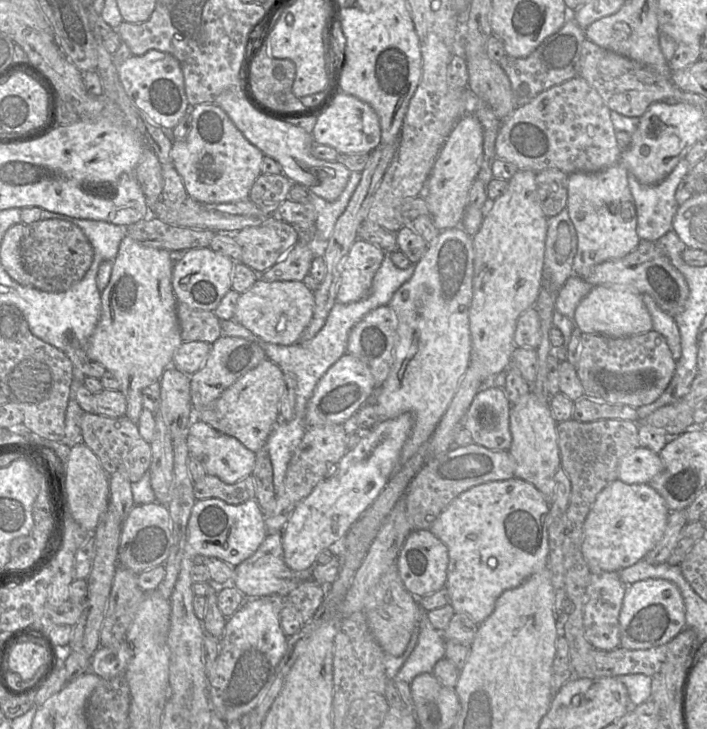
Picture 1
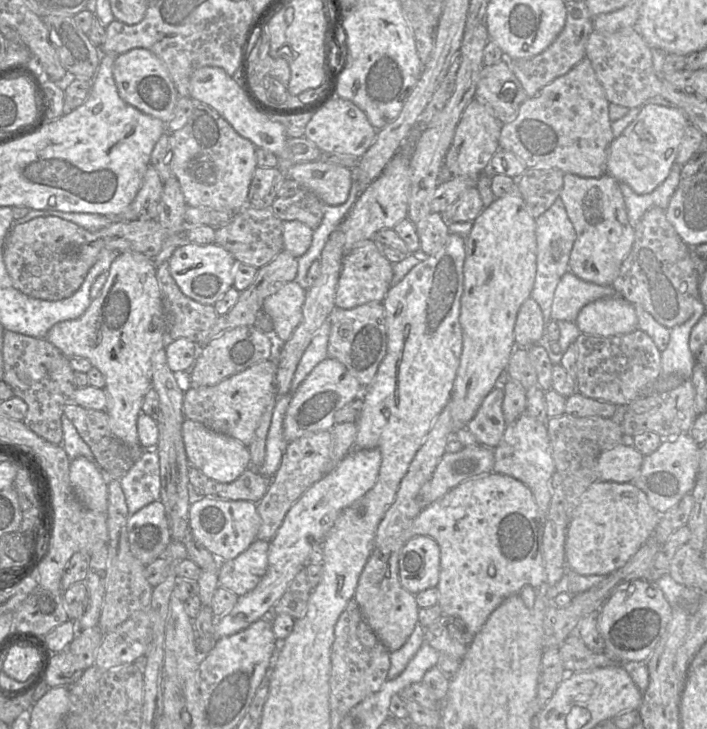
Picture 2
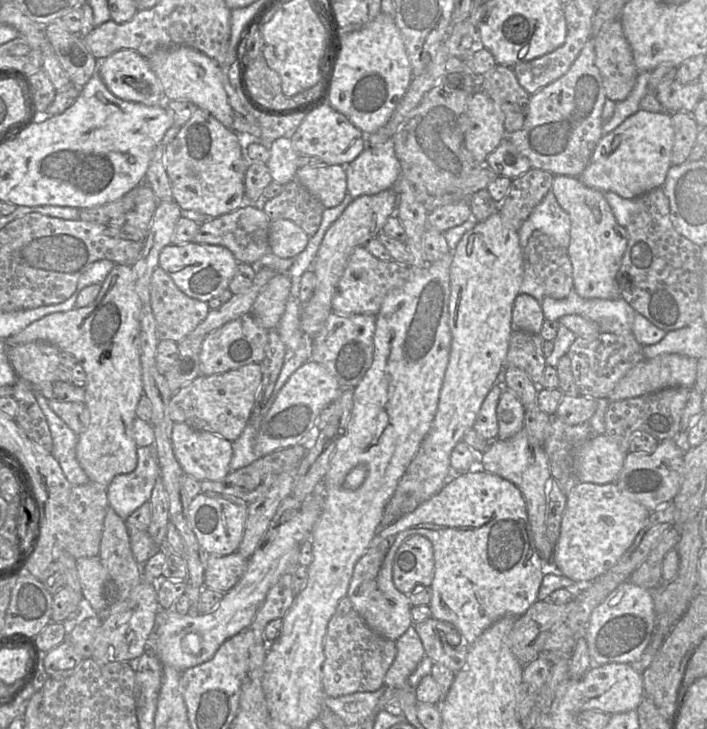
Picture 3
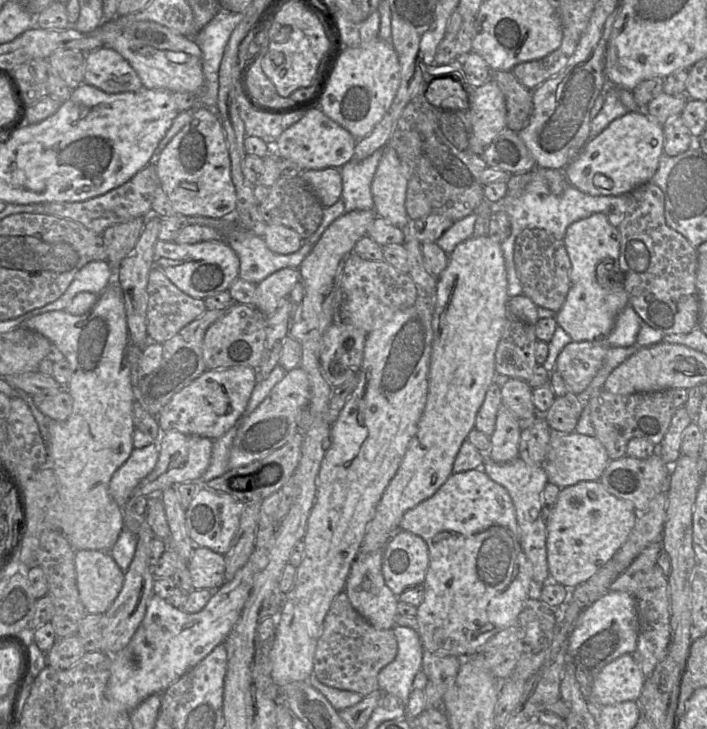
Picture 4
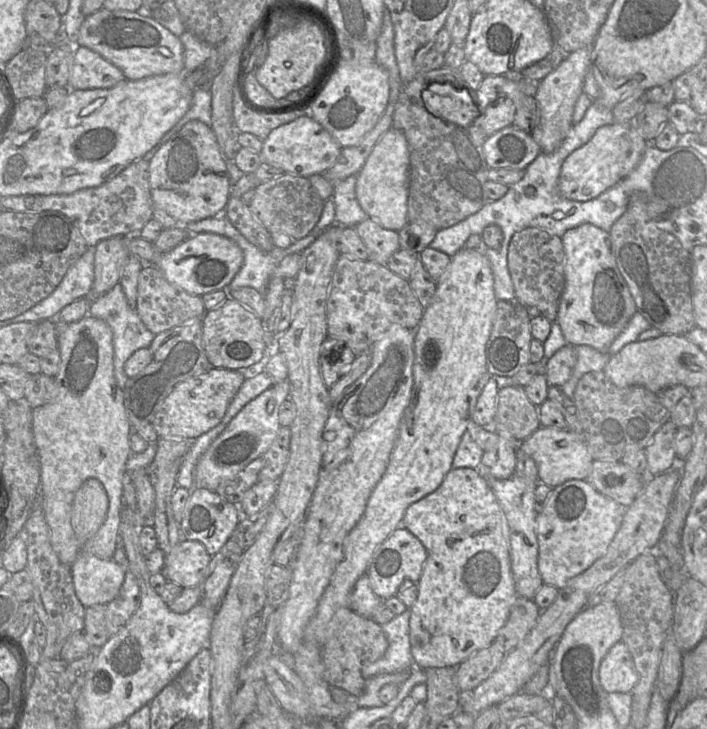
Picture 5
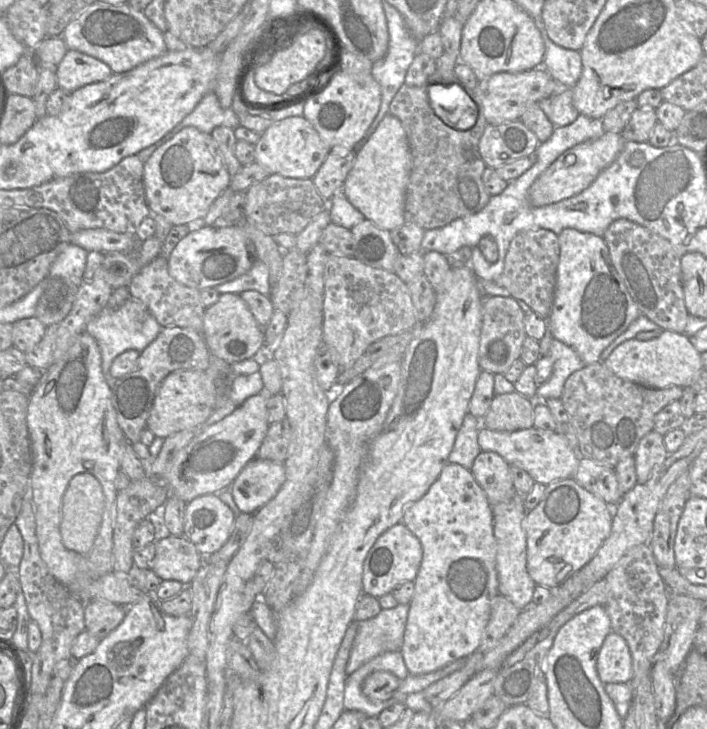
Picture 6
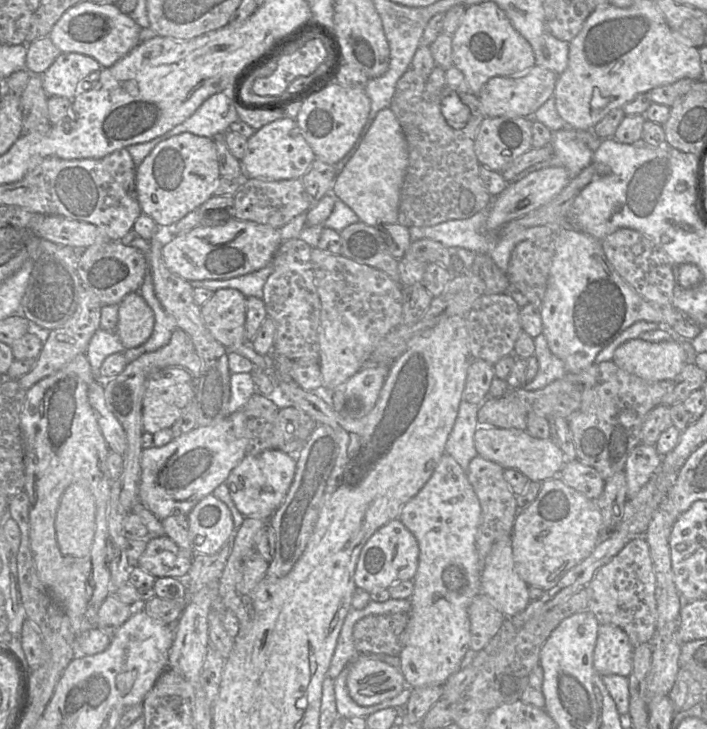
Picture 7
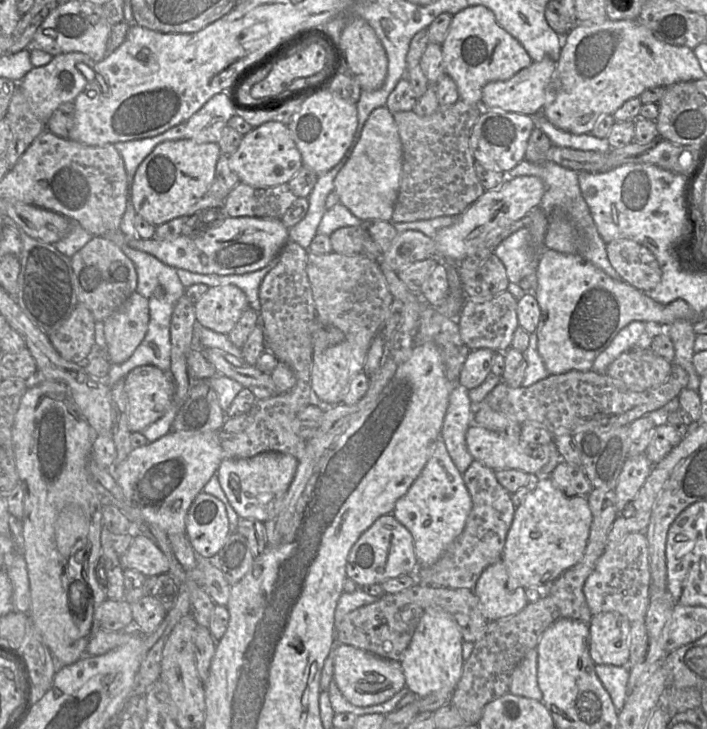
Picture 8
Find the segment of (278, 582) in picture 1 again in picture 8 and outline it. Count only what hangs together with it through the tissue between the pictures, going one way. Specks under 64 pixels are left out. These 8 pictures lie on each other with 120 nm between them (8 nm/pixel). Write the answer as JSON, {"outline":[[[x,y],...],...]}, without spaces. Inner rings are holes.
{"outline":[[[137,535],[125,554],[120,556],[124,569],[132,569],[147,576],[158,576],[169,572],[169,560],[160,548],[145,535]]]}

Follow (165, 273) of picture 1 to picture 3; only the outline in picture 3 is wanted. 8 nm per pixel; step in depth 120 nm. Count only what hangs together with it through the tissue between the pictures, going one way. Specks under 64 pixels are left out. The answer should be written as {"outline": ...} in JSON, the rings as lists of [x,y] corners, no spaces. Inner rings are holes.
{"outline":[[[116,264],[111,272],[108,274],[104,282],[102,283],[102,287],[97,298],[90,303],[89,305],[82,308],[74,308],[67,312],[55,312],[49,315],[44,316],[43,318],[31,323],[20,333],[13,335],[7,339],[5,339],[7,346],[16,346],[20,344],[25,344],[29,342],[42,341],[47,342],[56,346],[59,351],[63,350],[68,352],[72,356],[74,356],[79,364],[83,367],[87,381],[85,383],[85,406],[88,408],[90,414],[89,425],[86,430],[78,436],[78,442],[76,446],[76,458],[77,461],[85,472],[90,482],[98,483],[107,487],[113,478],[120,474],[126,474],[132,472],[137,466],[137,448],[135,439],[133,439],[133,422],[136,418],[136,407],[141,396],[144,394],[143,392],[143,382],[142,382],[142,368],[140,362],[140,331],[141,331],[141,301],[138,294],[135,291],[134,286],[134,274],[131,266]]]}

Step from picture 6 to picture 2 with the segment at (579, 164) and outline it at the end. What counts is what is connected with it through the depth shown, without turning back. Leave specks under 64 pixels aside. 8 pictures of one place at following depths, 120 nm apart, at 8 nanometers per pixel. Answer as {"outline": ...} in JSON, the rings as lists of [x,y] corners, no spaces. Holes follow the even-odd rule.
{"outline":[[[643,105],[635,119],[611,143],[607,158],[607,174],[620,183],[628,184],[639,195],[650,194],[670,174],[688,124],[684,113],[676,107]]]}

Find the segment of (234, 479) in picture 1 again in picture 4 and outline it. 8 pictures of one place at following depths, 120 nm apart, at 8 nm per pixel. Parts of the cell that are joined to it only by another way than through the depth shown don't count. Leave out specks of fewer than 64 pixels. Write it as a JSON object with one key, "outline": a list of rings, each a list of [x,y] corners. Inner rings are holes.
{"outline":[[[169,430],[163,432],[160,436],[159,441],[159,456],[158,461],[154,467],[154,469],[134,488],[131,493],[131,496],[127,502],[129,506],[133,506],[135,500],[142,497],[160,497],[161,492],[165,489],[171,488],[173,486],[178,486],[181,483],[196,483],[200,484],[199,479],[208,469],[211,456],[212,456],[212,448],[213,448],[213,440],[206,437],[187,435],[176,430]]]}

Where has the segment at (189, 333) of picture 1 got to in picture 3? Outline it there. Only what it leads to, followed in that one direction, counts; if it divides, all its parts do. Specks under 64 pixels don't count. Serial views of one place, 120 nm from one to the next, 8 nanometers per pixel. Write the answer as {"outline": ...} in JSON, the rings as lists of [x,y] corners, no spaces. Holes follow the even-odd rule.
{"outline":[[[159,266],[154,270],[152,275],[151,308],[156,321],[156,335],[159,341],[172,340],[175,342],[179,342],[195,330],[210,311],[207,302],[187,296]]]}

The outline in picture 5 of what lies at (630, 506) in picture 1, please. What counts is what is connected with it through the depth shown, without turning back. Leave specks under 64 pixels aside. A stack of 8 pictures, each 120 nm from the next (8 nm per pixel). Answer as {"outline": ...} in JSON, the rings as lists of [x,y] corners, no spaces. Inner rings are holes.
{"outline":[[[569,480],[553,488],[543,510],[536,517],[538,570],[543,583],[561,589],[571,578],[581,574],[604,556],[621,526],[625,511],[625,506],[599,493],[586,480]]]}

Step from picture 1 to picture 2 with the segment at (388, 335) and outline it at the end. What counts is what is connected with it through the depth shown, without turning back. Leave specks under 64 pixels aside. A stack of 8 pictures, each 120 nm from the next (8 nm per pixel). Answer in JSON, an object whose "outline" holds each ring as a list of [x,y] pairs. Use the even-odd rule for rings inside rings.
{"outline":[[[369,302],[351,309],[335,307],[327,318],[330,322],[328,358],[342,363],[363,387],[374,379],[387,352],[387,329],[382,302]]]}

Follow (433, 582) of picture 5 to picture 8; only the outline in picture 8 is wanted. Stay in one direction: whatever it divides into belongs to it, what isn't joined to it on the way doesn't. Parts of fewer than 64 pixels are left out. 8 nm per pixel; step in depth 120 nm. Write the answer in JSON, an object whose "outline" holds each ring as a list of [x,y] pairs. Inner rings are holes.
{"outline":[[[440,438],[421,473],[407,493],[396,501],[391,514],[410,531],[414,541],[415,555],[419,563],[418,567],[428,567],[437,562],[449,545],[462,533],[471,509],[472,498],[463,480],[463,474],[458,471],[446,445]],[[439,608],[426,609],[400,661],[405,687],[418,698],[433,693],[452,694],[462,674],[463,641],[459,626],[448,613]]]}

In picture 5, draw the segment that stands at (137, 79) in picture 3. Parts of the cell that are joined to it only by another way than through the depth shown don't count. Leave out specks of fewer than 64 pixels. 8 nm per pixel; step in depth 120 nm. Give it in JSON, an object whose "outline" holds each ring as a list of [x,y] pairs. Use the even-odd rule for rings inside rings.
{"outline":[[[80,46],[74,54],[70,89],[112,88],[126,78],[123,72],[99,53]]]}

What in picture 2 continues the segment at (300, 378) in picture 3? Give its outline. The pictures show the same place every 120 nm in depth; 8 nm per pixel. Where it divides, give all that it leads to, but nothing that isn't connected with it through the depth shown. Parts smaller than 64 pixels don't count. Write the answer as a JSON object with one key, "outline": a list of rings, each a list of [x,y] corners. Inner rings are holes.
{"outline":[[[326,358],[317,364],[299,385],[287,408],[283,434],[289,443],[306,434],[331,430],[335,413],[354,399],[361,397],[364,387],[336,359]]]}

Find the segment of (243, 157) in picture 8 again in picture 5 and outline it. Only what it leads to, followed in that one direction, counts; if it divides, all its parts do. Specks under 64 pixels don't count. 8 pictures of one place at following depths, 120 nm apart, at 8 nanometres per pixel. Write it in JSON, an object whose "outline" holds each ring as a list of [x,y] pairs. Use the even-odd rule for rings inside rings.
{"outline":[[[307,113],[304,116],[272,130],[263,141],[260,157],[264,163],[281,168],[286,174],[309,178],[314,174],[324,174],[330,169],[337,162],[341,150],[342,146],[332,137],[332,135]]]}

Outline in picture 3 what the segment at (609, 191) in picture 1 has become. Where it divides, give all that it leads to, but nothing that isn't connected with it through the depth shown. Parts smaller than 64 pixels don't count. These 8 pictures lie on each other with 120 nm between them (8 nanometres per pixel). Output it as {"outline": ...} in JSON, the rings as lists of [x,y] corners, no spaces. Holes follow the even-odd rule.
{"outline":[[[554,175],[551,189],[571,221],[567,252],[573,268],[574,290],[586,299],[621,298],[616,274],[628,244],[628,234],[617,222],[603,192],[584,185],[578,177],[567,175]]]}

